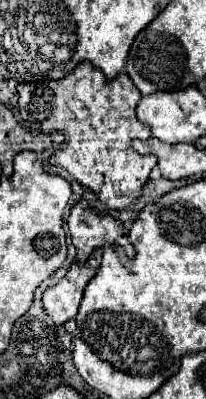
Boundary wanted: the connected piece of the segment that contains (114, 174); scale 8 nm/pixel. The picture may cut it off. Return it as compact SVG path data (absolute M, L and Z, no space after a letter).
M81 63L73 73L59 81L31 81L31 83L21 83L17 85L17 95L19 95L19 115L21 119L35 131L61 131L67 137L66 145L58 150L49 161L51 165L59 165L67 169L79 185L91 189L103 205L109 209L123 211L127 209L139 195L143 185L149 179L149 171L157 165L157 157L153 155L139 155L133 147L133 139L149 139L151 129L145 123L139 123L135 117L135 107L137 101L141 99L139 89L129 81L129 75L121 73L113 81L109 81L101 69L93 67L91 63Z

